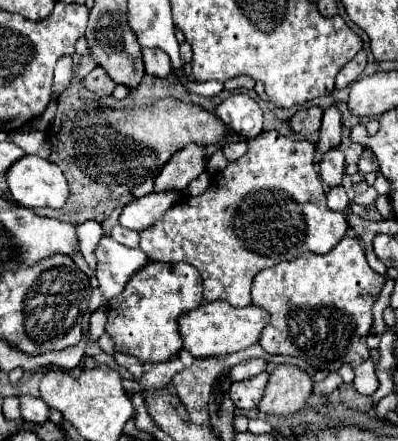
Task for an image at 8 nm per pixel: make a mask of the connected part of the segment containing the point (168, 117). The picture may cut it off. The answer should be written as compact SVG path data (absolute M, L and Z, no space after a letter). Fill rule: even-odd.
M74 78L72 84L62 92L60 102L58 102L56 120L48 128L48 140L52 146L50 160L62 168L62 172L70 184L68 204L60 210L46 210L46 208L36 210L36 214L40 214L40 216L66 220L74 226L78 226L86 220L104 222L112 214L112 210L132 202L134 200L132 188L142 184L146 178L156 178L156 174L160 174L162 166L184 146L188 146L192 142L198 146L212 146L212 144L224 146L226 138L230 134L230 128L222 120L218 120L212 112L206 112L202 106L196 106L196 104L184 104L174 98L164 98L164 100L158 100L150 108L110 110L110 108L102 108L96 100L80 98L78 92L80 92L80 84L78 84L78 78Z

